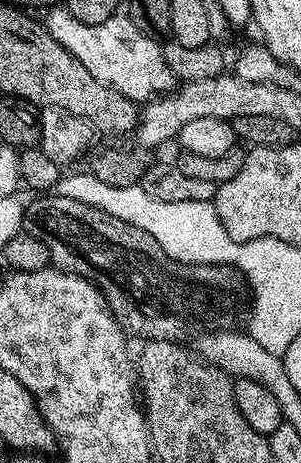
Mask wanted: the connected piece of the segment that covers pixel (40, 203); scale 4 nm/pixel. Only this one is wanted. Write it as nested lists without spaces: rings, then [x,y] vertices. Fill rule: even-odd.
[[[45,193],[26,202],[23,229],[47,245],[49,262],[56,270],[78,275],[97,286],[126,336],[138,335],[141,341],[186,341],[210,331],[236,328],[240,319],[242,322],[247,284],[237,268],[216,263],[180,263],[163,253],[151,233],[111,217],[103,209]]]

